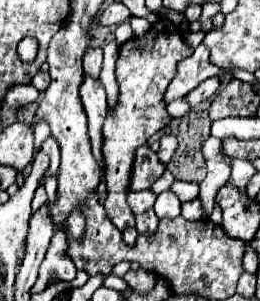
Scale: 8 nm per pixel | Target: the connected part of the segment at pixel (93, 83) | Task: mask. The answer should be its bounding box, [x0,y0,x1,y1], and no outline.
[80,75,106,163]

